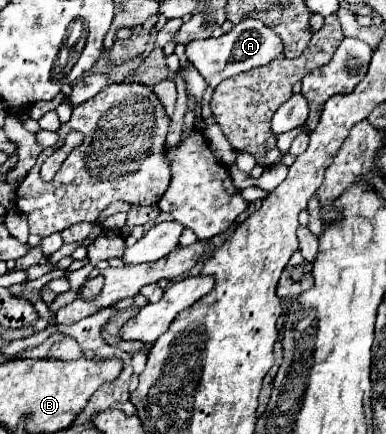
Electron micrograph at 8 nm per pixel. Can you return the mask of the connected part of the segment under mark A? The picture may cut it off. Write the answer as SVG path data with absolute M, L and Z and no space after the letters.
M246 19L244 23L234 25L234 29L218 39L210 37L210 39L198 39L198 41L190 41L186 45L186 57L188 61L198 69L198 73L204 77L204 81L208 83L208 87L216 87L220 81L234 77L238 73L268 65L270 61L274 61L276 57L282 55L282 41L280 37L268 29L264 23L260 23L258 19Z

